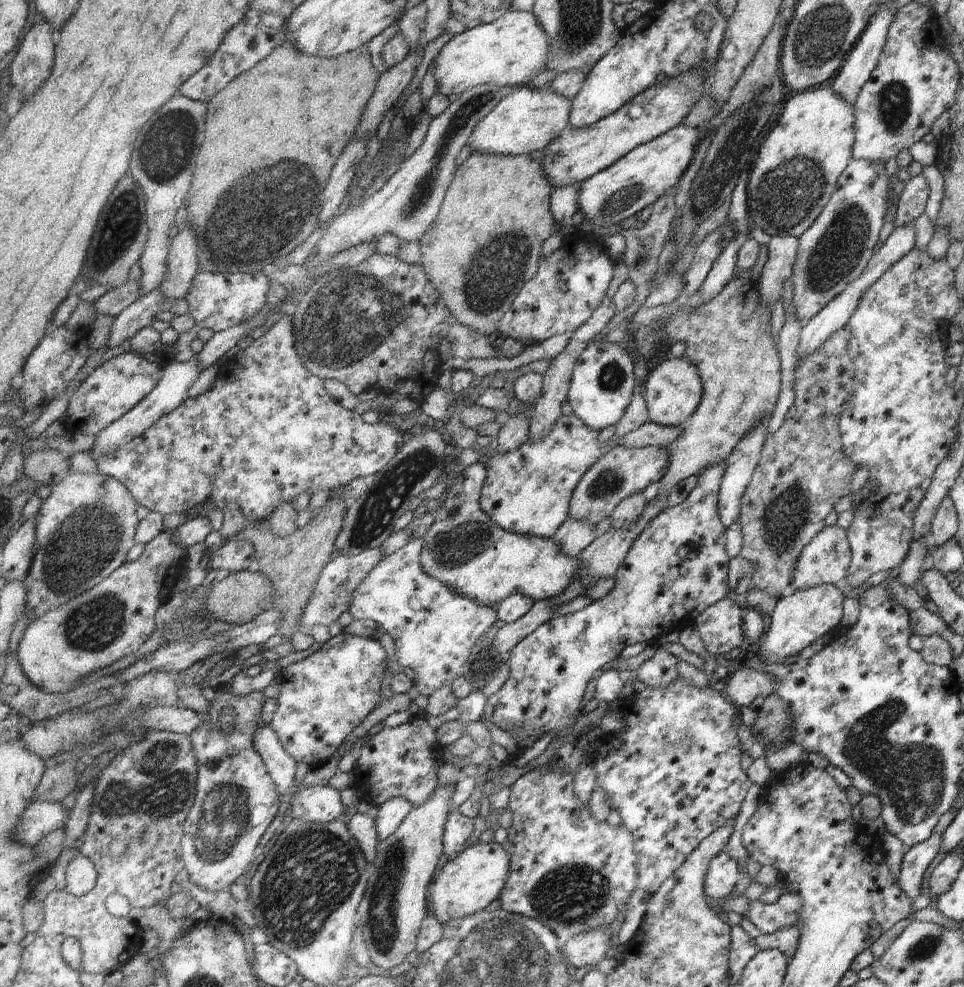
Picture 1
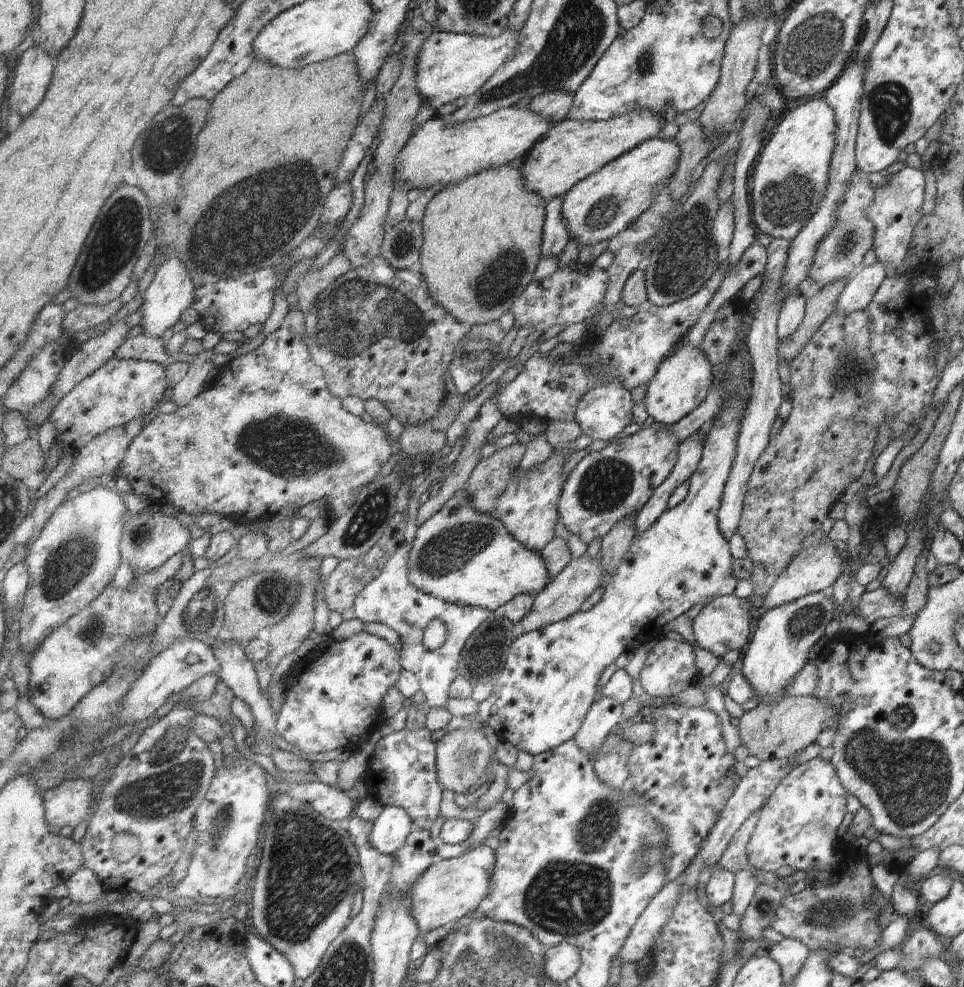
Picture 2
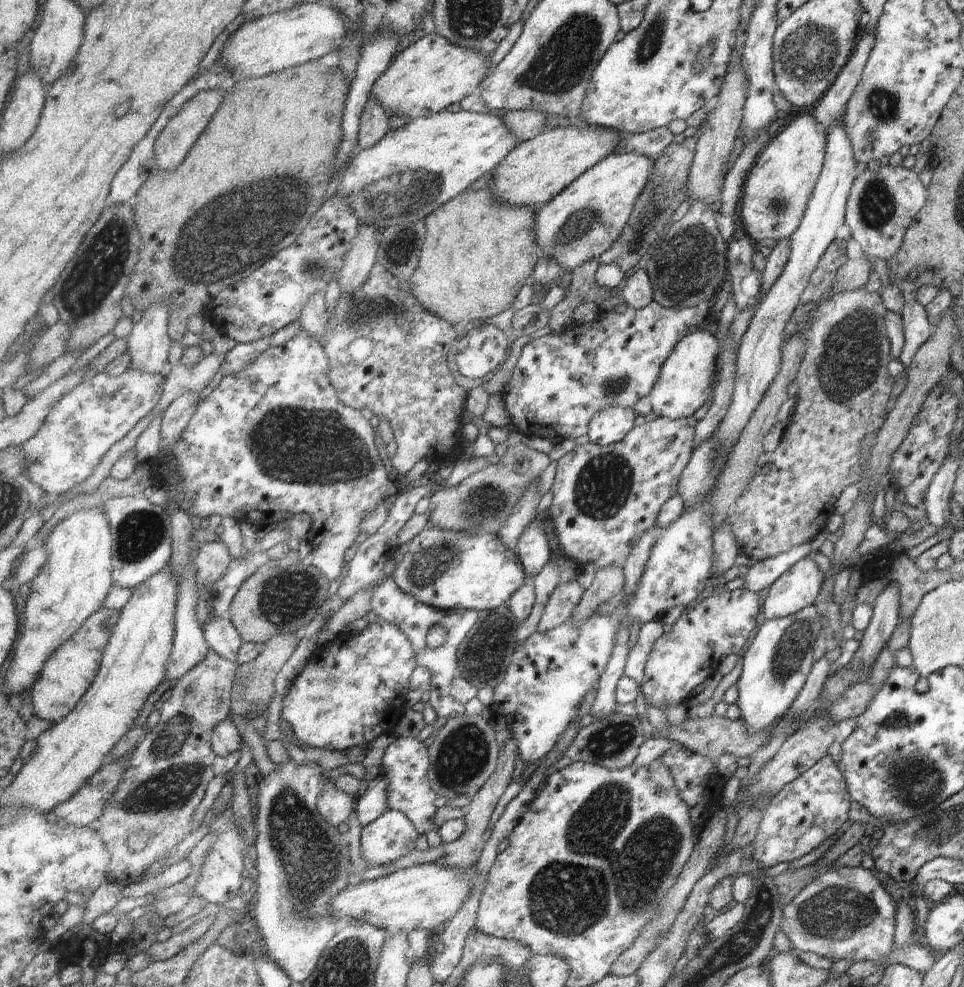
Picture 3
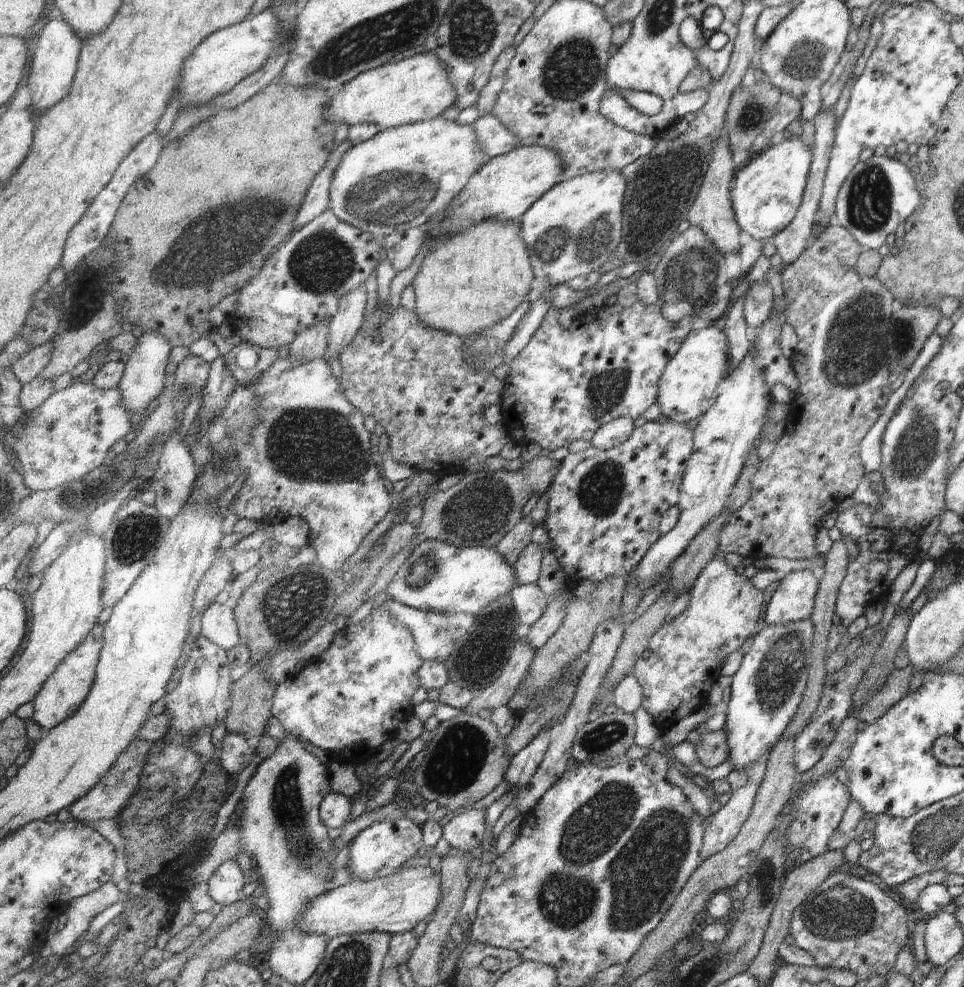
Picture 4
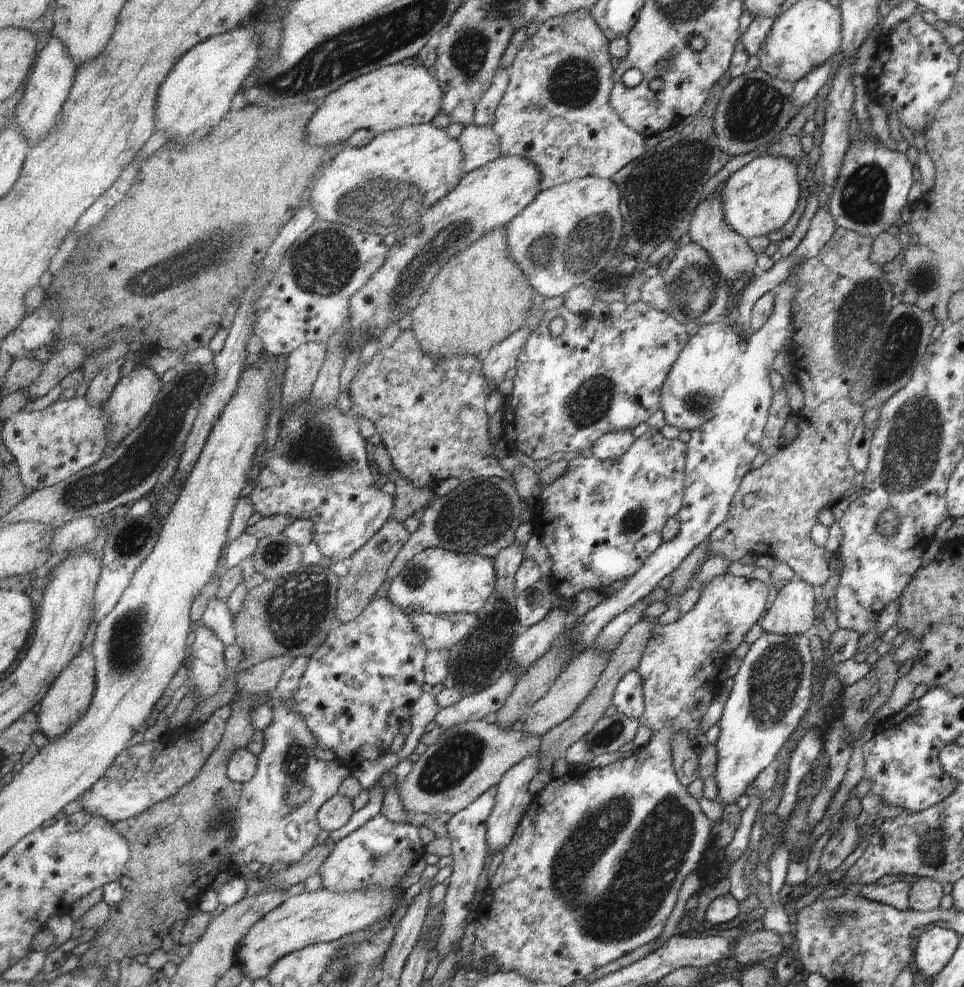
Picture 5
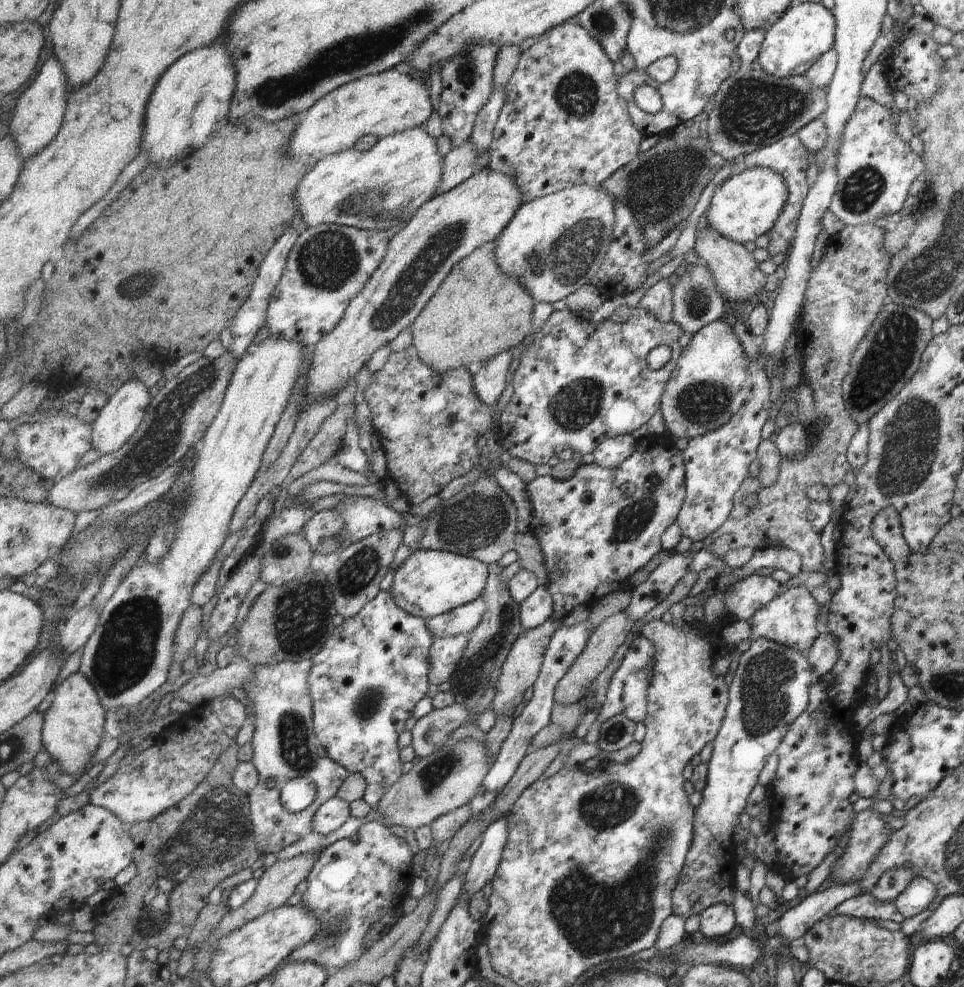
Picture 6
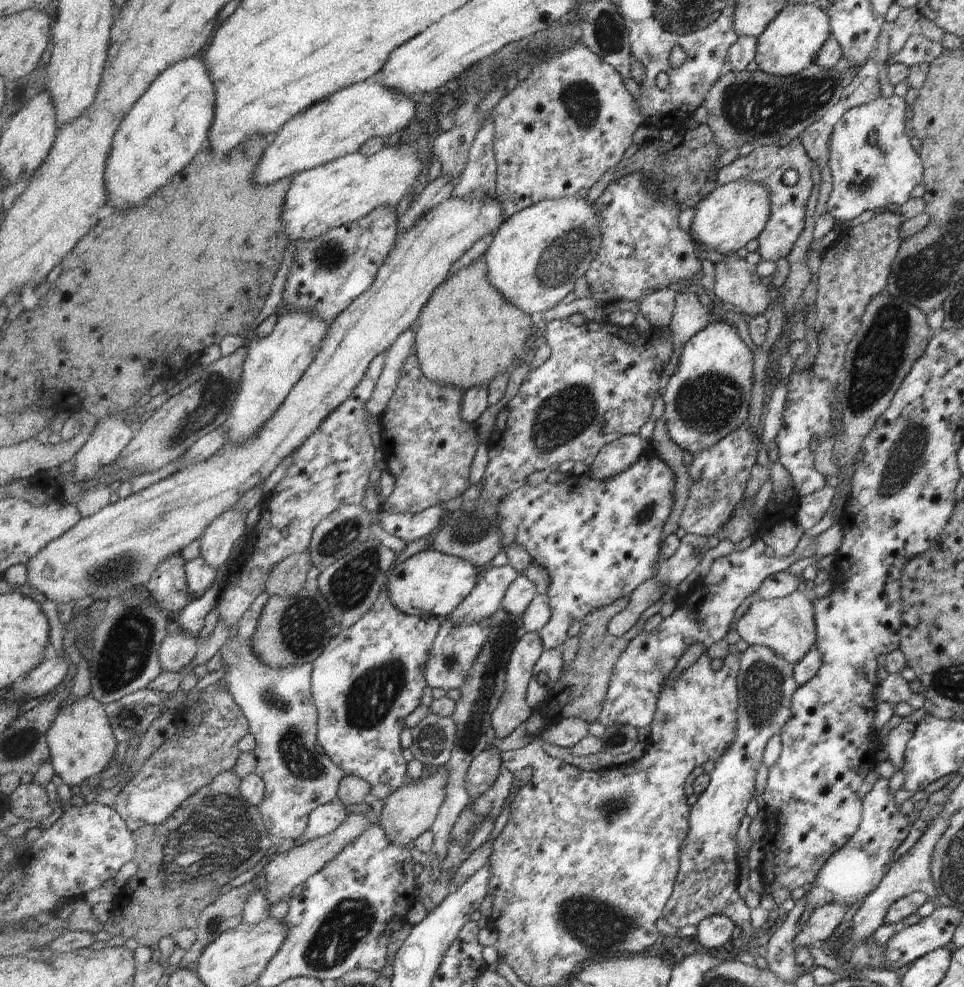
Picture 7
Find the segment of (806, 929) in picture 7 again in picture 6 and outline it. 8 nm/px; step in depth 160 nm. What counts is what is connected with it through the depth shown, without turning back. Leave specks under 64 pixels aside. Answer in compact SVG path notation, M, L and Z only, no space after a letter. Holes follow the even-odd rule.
M868 892L845 899L841 904L835 905L827 916L839 915L850 919L885 919L895 924L899 924L904 919L896 911L894 901L877 903Z

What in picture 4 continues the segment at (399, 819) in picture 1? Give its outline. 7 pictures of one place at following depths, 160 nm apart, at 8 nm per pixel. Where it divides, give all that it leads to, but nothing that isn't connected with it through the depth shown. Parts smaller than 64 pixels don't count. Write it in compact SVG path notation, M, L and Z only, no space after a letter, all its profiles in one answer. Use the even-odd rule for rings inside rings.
M410 818L378 821L353 840L349 851L349 872L353 874L354 879L363 881L395 875L401 871L403 864L419 855L423 846L422 826L412 822Z

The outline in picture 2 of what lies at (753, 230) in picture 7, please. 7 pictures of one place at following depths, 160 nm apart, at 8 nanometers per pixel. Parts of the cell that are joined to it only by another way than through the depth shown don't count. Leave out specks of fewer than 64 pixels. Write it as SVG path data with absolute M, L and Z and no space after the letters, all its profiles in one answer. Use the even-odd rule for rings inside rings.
M823 97L799 104L794 110L784 110L775 117L775 120L776 125L771 137L767 144L761 147L752 171L748 175L750 222L756 233L790 241L801 230L805 221L815 214L824 193L830 156L835 144L836 124L833 109L824 101Z

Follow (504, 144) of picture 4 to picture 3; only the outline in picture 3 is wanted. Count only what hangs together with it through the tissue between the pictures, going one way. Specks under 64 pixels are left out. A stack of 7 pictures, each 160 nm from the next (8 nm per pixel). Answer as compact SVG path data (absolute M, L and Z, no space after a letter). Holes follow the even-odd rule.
M509 111L499 113L511 134L516 135L519 143L537 138L546 130L546 115L539 111Z

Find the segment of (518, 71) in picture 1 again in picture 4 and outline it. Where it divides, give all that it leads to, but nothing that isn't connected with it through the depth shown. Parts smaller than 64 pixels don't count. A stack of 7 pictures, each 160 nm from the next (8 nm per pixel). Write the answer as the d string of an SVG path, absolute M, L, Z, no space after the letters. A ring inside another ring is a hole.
M429 51L383 64L357 76L333 95L327 114L331 122L344 122L349 128L373 122L389 129L438 118L456 102L457 90L449 80L445 64L433 51Z

